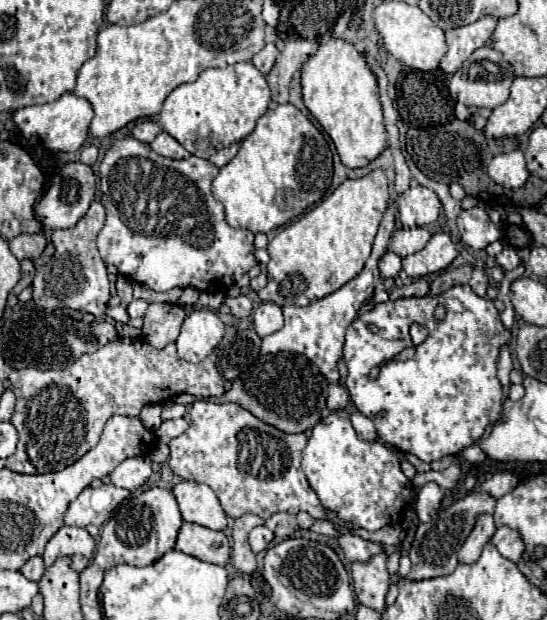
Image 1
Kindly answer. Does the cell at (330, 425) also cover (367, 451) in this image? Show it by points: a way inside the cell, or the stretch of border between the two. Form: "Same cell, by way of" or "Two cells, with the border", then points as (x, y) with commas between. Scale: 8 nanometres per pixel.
Same cell, by way of (349, 438)

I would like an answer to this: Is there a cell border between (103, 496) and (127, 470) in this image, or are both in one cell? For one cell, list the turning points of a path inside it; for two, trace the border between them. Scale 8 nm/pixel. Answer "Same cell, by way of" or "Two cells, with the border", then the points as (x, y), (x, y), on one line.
Two cells, with the border (108, 481), (110, 483), (113, 483), (115, 486), (118, 486), (119, 488), (124, 488), (125, 490), (130, 491), (132, 495)

